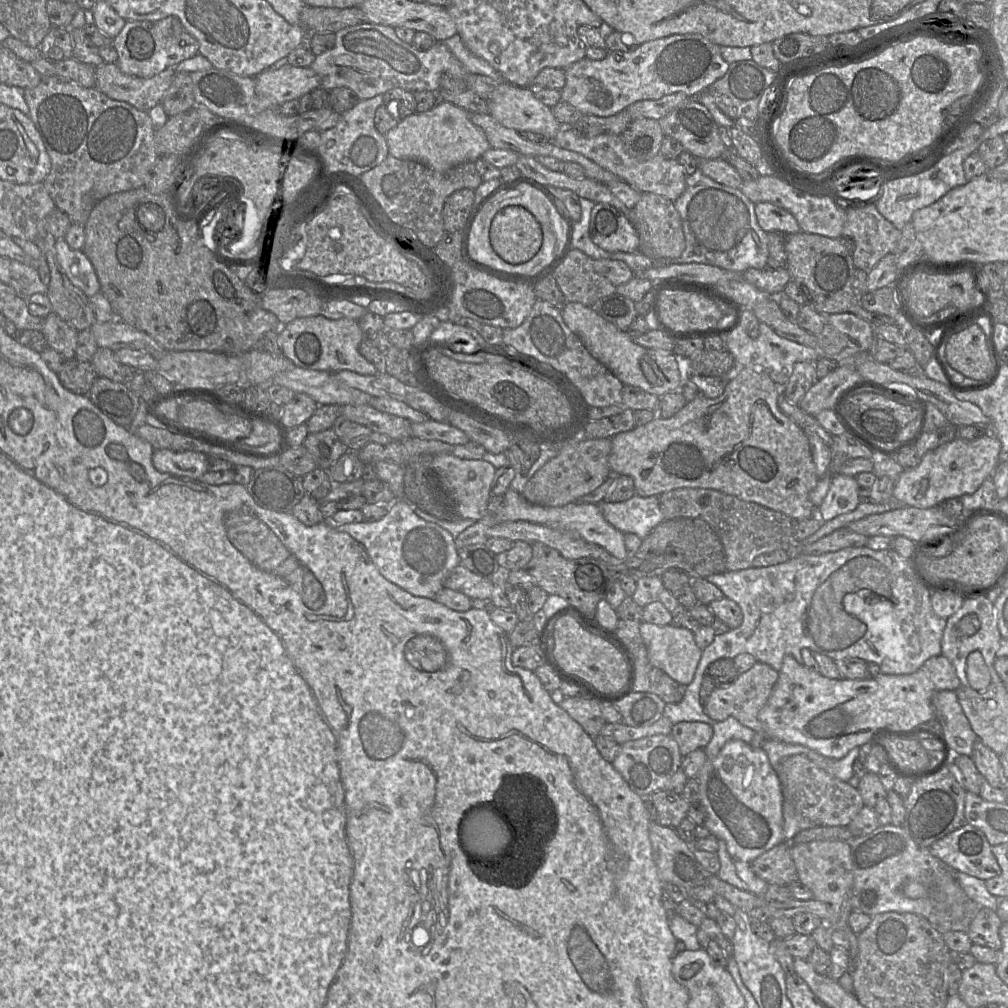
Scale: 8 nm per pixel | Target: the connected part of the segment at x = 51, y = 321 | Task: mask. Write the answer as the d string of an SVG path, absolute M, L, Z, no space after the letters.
M53 311L45 318L42 333L48 347L56 350L65 360L75 358L79 331Z

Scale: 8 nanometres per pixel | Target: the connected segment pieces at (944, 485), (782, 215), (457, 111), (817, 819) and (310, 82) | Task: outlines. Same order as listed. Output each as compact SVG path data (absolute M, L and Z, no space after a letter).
M991 433L975 440L957 437L927 452L916 467L904 469L894 486L892 497L908 506L929 508L950 498L972 494L985 479L992 477L993 480L1000 450L1000 441Z
M771 202L755 204L755 213L759 226L767 233L780 232L790 235L801 231L797 220L790 212Z
M441 100L432 109L415 112L398 122L385 138L391 156L421 163L436 172L445 172L464 162L475 162L491 147L484 131L471 122L465 109Z
M795 754L783 759L777 775L784 798L793 802L797 812L815 826L847 826L864 806L858 789L818 767L805 755Z
M289 64L276 69L265 69L255 76L257 95L272 97L277 105L299 99L321 86L321 79L310 67L295 67Z

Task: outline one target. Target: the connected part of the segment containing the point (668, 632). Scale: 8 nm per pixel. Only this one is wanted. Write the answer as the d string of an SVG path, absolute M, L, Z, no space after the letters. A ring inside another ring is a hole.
M641 621L640 633L653 666L681 684L692 682L702 654L692 631Z

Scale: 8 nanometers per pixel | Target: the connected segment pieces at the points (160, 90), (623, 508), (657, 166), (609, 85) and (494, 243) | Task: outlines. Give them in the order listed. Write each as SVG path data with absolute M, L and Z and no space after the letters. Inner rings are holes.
M104 62L95 68L94 88L113 100L126 102L144 112L161 103L177 74L175 67L168 67L150 78L124 74L116 63Z
M639 496L620 502L606 500L598 503L604 518L623 533L634 533L644 539L651 530L665 520L659 507L659 498Z
M562 127L552 141L557 146L584 155L639 192L658 194L674 202L686 188L687 175L677 159L668 159L658 154L652 159L639 161L628 154L621 135L600 134L586 138L579 135L572 127Z
M697 33L691 34L674 34L664 38L659 38L656 40L648 41L642 44L637 45L633 49L628 51L609 51L607 56L601 60L592 60L588 57L585 57L567 68L561 68L565 72L566 83L561 90L561 99L564 102L571 104L572 106L579 109L584 115L595 115L599 117L609 117L615 115L623 110L626 110L631 104L638 102L640 100L655 100L659 99L665 95L682 92L689 97L697 97L702 92L706 91L710 85L712 85L716 80L725 75L729 69L729 64L723 59L720 52L720 46L712 43L705 37Z
M523 204L504 206L490 226L490 243L497 255L509 264L532 259L543 242L541 226L534 211Z

